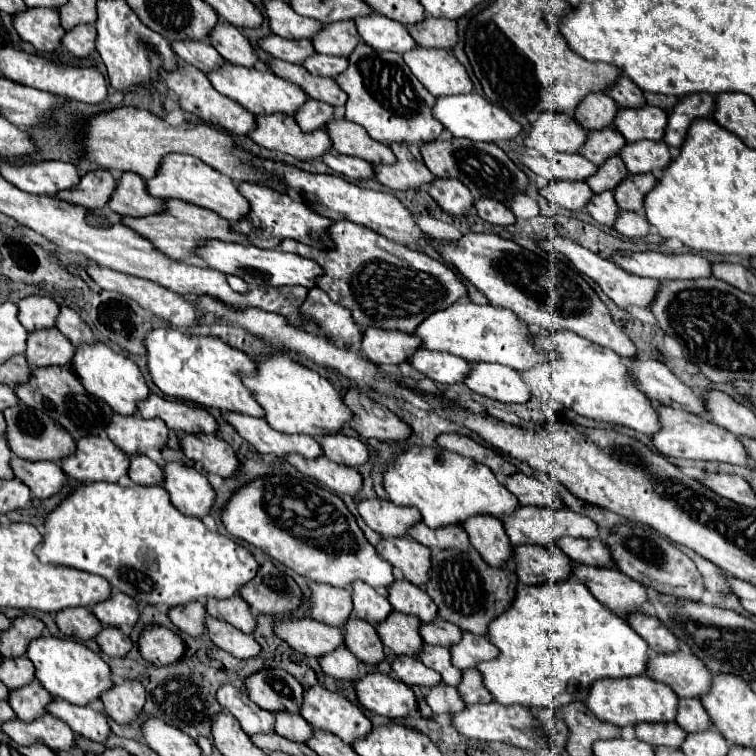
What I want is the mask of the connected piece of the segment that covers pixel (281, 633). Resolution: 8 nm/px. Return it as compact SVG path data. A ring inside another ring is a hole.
M294 617L278 619L274 631L292 649L314 659L320 659L326 653L338 649L338 645L344 645L342 629L318 623L314 619L294 619Z

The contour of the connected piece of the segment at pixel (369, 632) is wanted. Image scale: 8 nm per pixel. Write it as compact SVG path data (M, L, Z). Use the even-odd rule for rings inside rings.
M350 617L350 621L344 625L344 633L346 633L346 647L362 661L368 665L378 665L386 659L384 653L384 645L378 637L378 631L374 625L358 619L358 617Z

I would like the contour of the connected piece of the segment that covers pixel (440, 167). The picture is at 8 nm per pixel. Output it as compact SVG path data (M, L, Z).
M448 137L448 139L438 139L434 143L424 145L422 157L426 167L436 177L462 181L476 199L488 197L500 203L504 201L504 205L508 205L514 195L526 193L528 189L528 175L494 143L476 143L476 141Z

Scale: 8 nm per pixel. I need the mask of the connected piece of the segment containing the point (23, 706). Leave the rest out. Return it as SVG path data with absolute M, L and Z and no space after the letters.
M38 681L26 685L24 689L10 691L10 707L14 709L18 719L26 723L42 717L46 713L48 701L54 701L54 697L50 697L50 693L46 693L46 689L38 685Z

